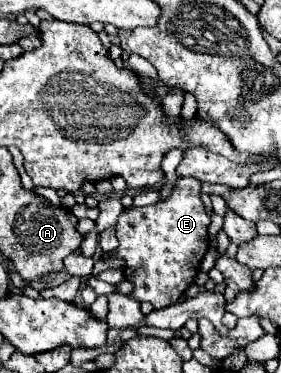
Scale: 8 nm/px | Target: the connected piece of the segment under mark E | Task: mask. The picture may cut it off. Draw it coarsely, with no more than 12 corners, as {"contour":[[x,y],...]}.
{"contour":[[201,182],[119,214],[131,296],[173,306],[199,274]]}

